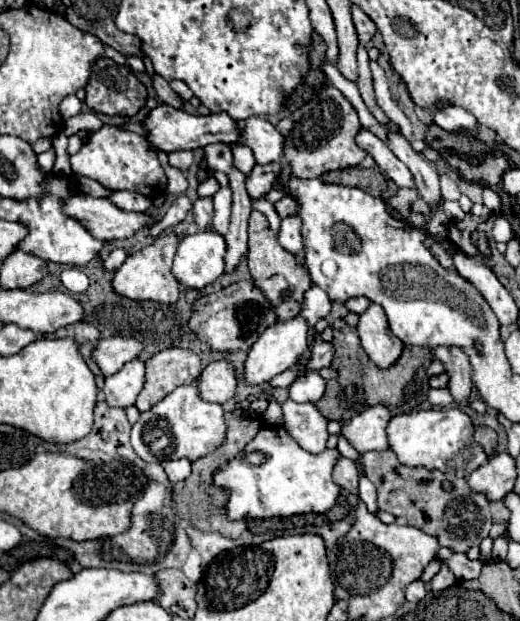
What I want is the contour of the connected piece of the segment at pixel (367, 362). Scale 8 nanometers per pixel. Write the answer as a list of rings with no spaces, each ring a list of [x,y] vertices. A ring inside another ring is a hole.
[[[335,319],[331,323],[333,329],[333,349],[335,349],[335,357],[331,363],[331,369],[337,371],[337,379],[327,383],[327,391],[323,395],[323,399],[317,403],[317,409],[333,421],[341,421],[347,423],[351,417],[359,415],[365,407],[365,403],[369,407],[385,403],[395,415],[399,413],[407,413],[413,411],[419,403],[423,403],[427,399],[429,393],[429,375],[427,375],[427,367],[431,365],[433,357],[433,349],[429,347],[415,347],[415,345],[405,345],[401,357],[395,361],[395,365],[387,367],[387,369],[379,369],[367,355],[365,351],[359,347],[357,341],[351,341],[347,335],[355,335],[355,327],[347,325],[345,319]]]

